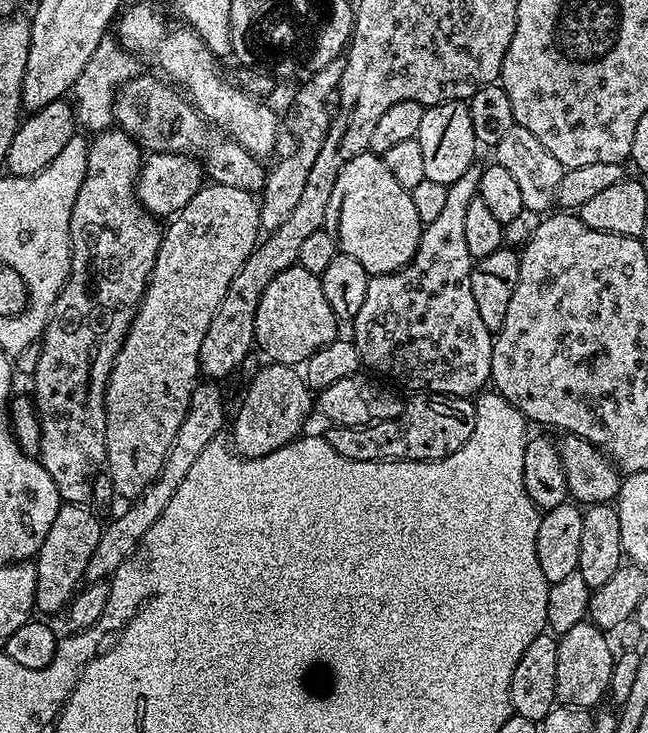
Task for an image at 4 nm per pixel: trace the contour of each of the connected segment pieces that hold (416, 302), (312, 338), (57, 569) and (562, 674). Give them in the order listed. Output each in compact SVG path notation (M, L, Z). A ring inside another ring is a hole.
M473 162L470 168L462 174L462 178L458 178L458 182L448 185L445 206L443 206L441 213L438 214L438 218L434 218L434 222L423 225L420 241L418 242L418 250L414 254L412 261L406 267L400 268L397 272L391 272L390 274L369 276L368 285L366 286L366 299L362 301L362 310L358 310L358 314L350 322L350 328L352 328L350 339L356 345L356 349L360 355L361 365L365 369L371 370L377 377L387 378L393 385L399 386L401 389L409 388L407 391L412 394L437 392L443 396L472 398L485 391L489 387L492 379L492 342L494 334L490 330L486 330L486 326L482 322L482 317L478 314L478 305L474 303L474 290L470 290L470 274L472 273L474 261L470 254L470 249L466 247L465 233L466 210L470 206L470 202L477 199L480 191L481 171L481 165Z
M295 263L291 268L282 270L278 278L262 290L262 298L258 302L258 310L254 318L254 334L256 335L255 347L261 348L273 364L286 364L289 366L303 365L315 352L322 350L332 340L337 339L338 321L334 310L330 310L330 302L326 302L326 294L322 294L322 282L319 276L310 274L300 263Z
M61 503L58 514L54 514L54 523L34 557L36 566L36 607L35 611L63 613L72 603L72 597L81 587L86 566L94 558L94 549L100 541L102 523L88 504Z
M591 622L571 627L558 640L558 682L556 698L561 705L574 708L595 709L608 692L608 683L614 663L614 651L608 645L603 631Z

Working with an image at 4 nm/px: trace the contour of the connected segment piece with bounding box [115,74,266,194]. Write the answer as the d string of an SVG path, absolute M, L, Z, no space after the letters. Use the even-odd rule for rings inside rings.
M141 74L120 87L116 96L115 118L120 131L149 153L181 152L184 156L199 160L207 179L213 184L235 186L238 190L253 194L263 192L266 172L263 167L260 169L258 158L238 141L229 140L213 131L209 121L171 83L160 80Z

